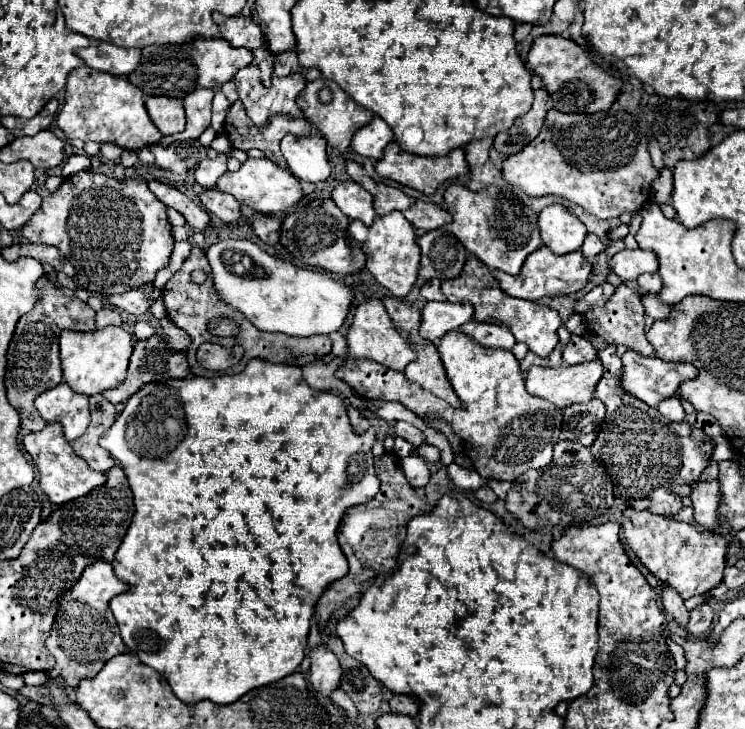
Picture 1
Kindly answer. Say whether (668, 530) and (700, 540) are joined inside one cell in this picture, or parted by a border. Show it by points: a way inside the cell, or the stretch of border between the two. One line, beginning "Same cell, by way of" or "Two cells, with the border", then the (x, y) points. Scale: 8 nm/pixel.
Same cell, by way of (684, 531)

